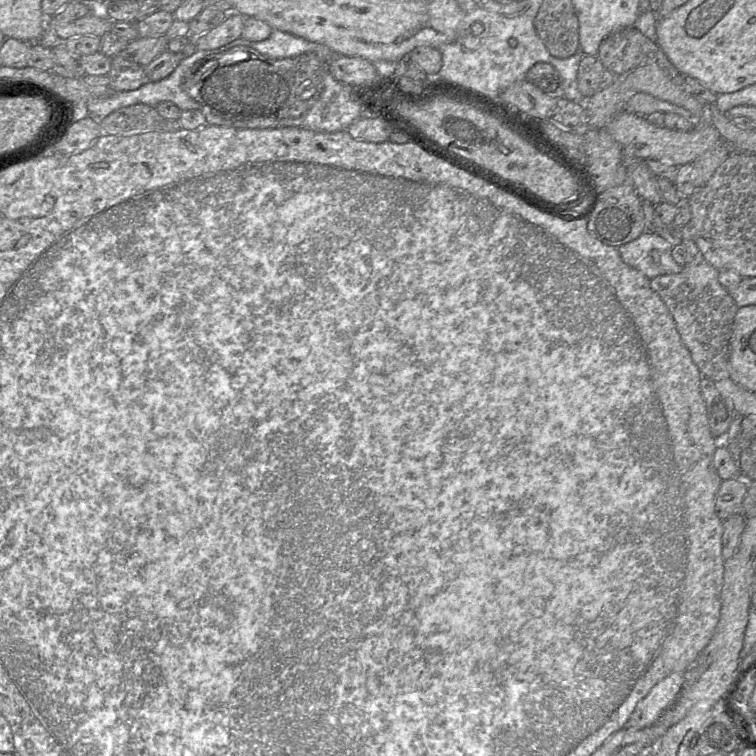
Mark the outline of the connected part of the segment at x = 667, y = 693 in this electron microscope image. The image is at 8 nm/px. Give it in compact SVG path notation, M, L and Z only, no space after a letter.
M675 672L662 679L637 704L625 727L641 729L652 725L678 697L684 672Z

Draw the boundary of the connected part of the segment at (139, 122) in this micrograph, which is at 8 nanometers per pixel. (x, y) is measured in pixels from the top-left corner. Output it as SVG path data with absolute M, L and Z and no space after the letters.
M135 104L118 109L100 122L101 135L133 136L147 132L175 132L181 129L180 121L168 120L159 115L155 107Z

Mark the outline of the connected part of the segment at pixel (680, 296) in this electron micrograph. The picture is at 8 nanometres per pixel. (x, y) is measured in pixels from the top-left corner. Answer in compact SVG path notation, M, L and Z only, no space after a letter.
M683 240L687 265L677 274L665 274L650 280L650 287L666 304L682 342L703 377L714 382L728 379L732 324L739 307L719 280L719 270L710 265L692 240Z

